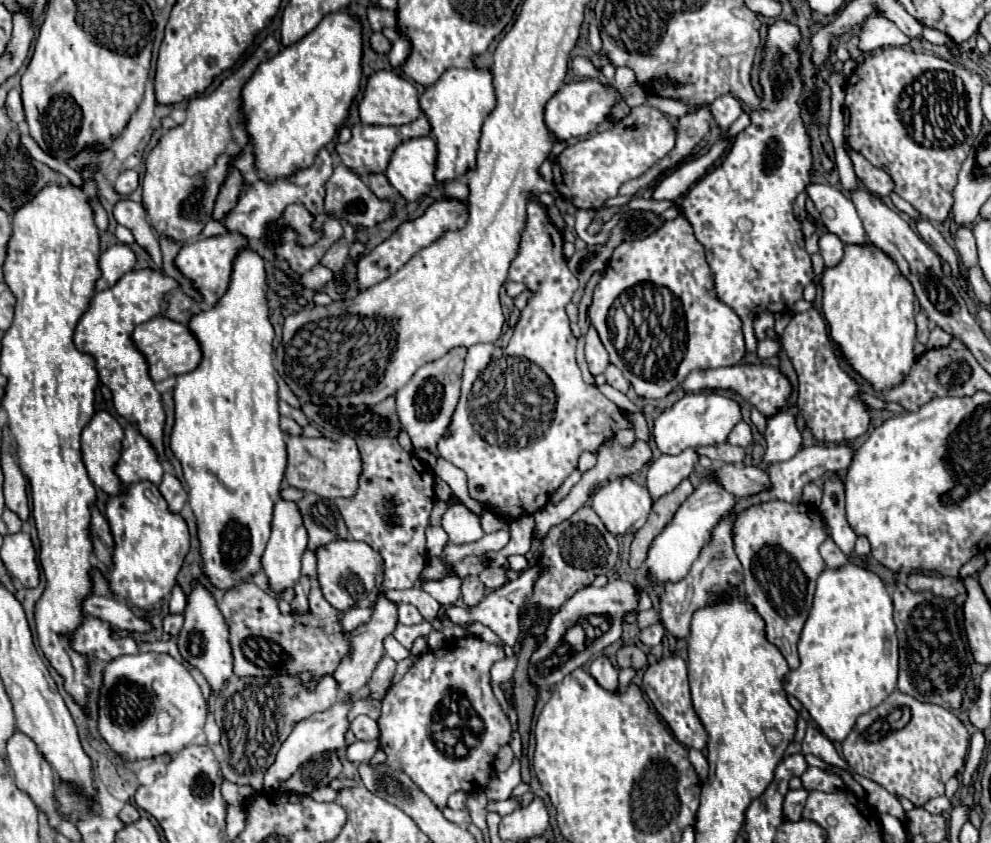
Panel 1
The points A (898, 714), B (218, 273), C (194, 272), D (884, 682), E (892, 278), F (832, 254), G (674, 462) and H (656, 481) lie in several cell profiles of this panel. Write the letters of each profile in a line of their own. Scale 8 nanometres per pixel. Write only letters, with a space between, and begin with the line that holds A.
A
B C
D
E
F
G H

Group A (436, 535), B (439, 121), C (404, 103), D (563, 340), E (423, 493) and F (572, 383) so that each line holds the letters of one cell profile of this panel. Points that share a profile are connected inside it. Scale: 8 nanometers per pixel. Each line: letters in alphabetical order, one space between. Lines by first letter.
A
B
C
D F
E

